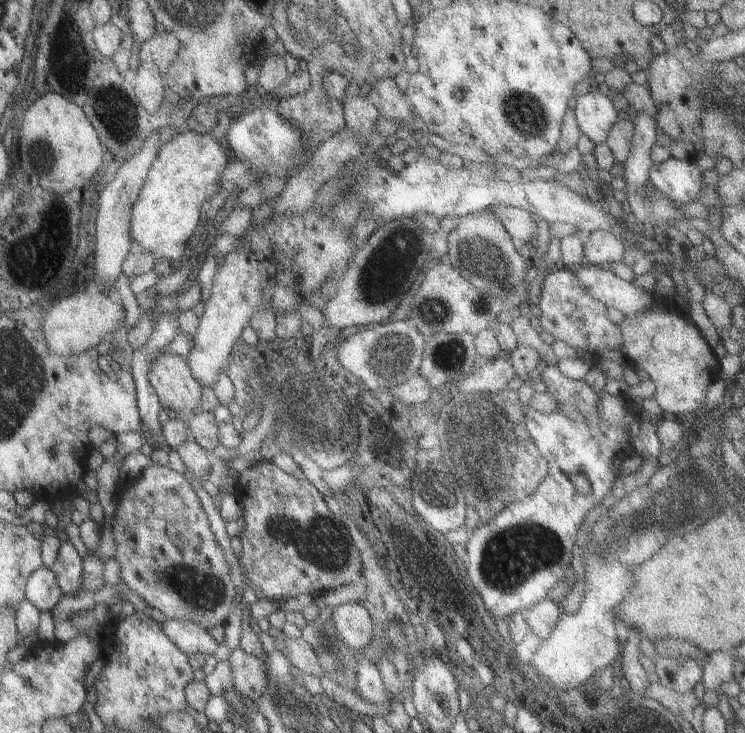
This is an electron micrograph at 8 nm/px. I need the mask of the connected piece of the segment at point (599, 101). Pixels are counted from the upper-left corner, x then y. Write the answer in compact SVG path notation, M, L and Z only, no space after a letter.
M593 85L585 94L573 95L577 128L580 134L589 138L593 144L601 144L607 138L607 132L618 119L611 97L604 95Z

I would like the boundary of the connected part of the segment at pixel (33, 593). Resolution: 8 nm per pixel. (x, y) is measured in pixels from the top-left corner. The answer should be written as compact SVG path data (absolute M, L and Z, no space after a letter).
M43 565L31 572L31 576L25 581L24 594L27 602L33 604L39 612L50 612L61 598L61 590L53 572Z

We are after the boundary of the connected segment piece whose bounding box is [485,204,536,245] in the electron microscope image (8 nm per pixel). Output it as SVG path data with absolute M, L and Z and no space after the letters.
M495 204L485 210L493 213L517 245L534 241L536 226L534 216L530 212L505 204Z

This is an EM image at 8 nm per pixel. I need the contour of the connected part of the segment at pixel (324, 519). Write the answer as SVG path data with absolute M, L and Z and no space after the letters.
M256 459L250 467L239 471L234 484L244 519L243 532L238 536L241 540L241 554L237 559L257 599L279 601L297 595L316 597L337 586L361 583L359 548L353 544L345 526L327 509L321 494L307 480L297 480L285 474L270 460Z

